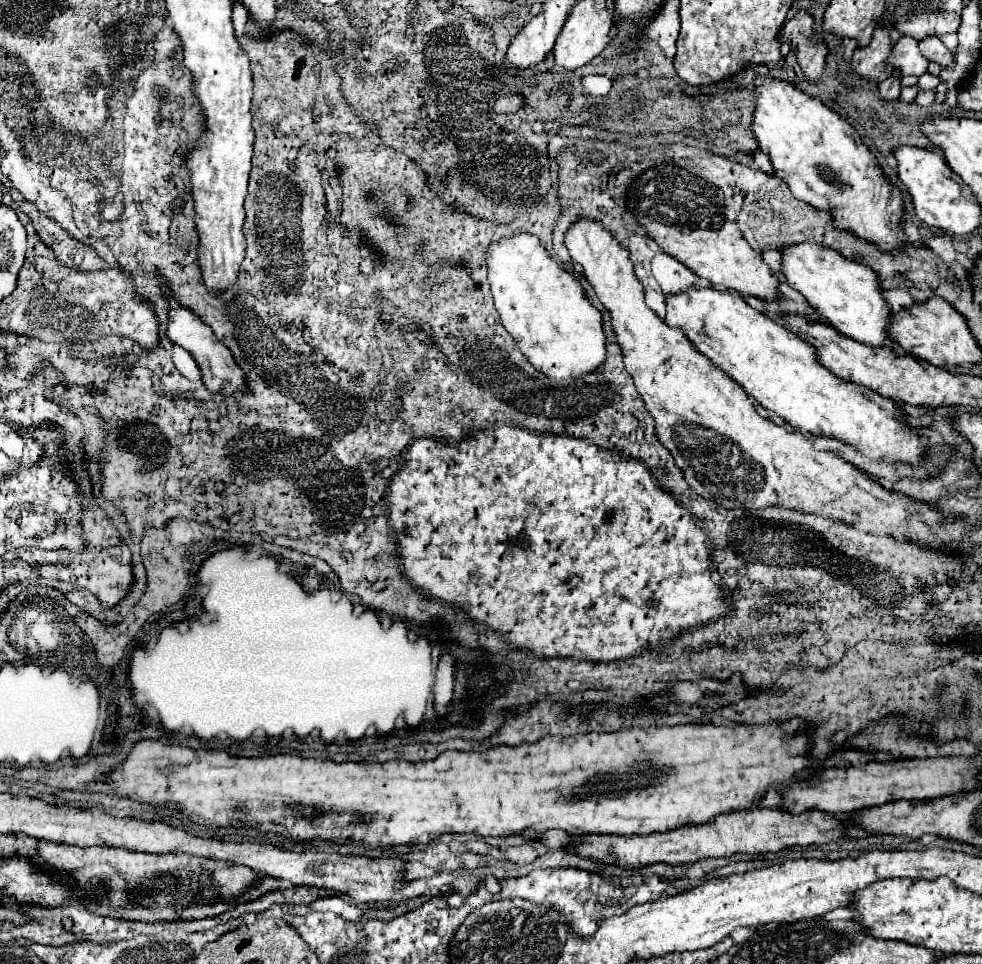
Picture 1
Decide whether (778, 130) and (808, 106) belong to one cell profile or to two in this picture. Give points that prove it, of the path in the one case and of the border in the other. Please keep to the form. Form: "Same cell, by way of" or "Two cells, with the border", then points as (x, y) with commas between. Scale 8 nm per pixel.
Same cell, by way of (795, 122)

